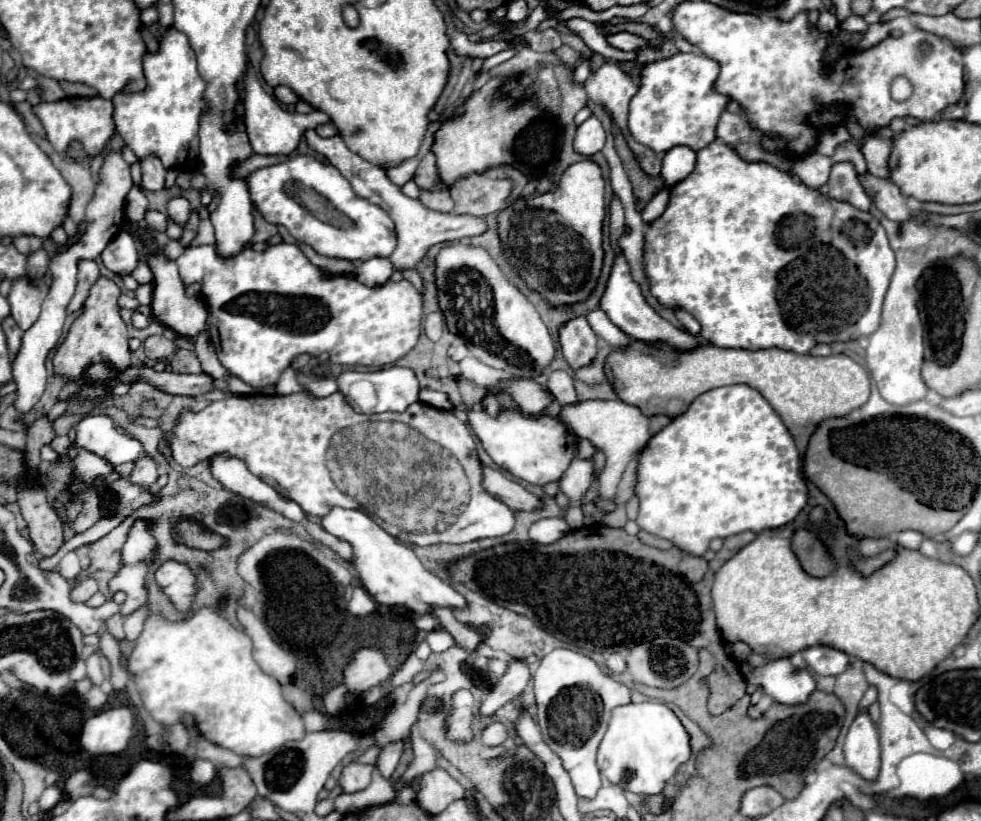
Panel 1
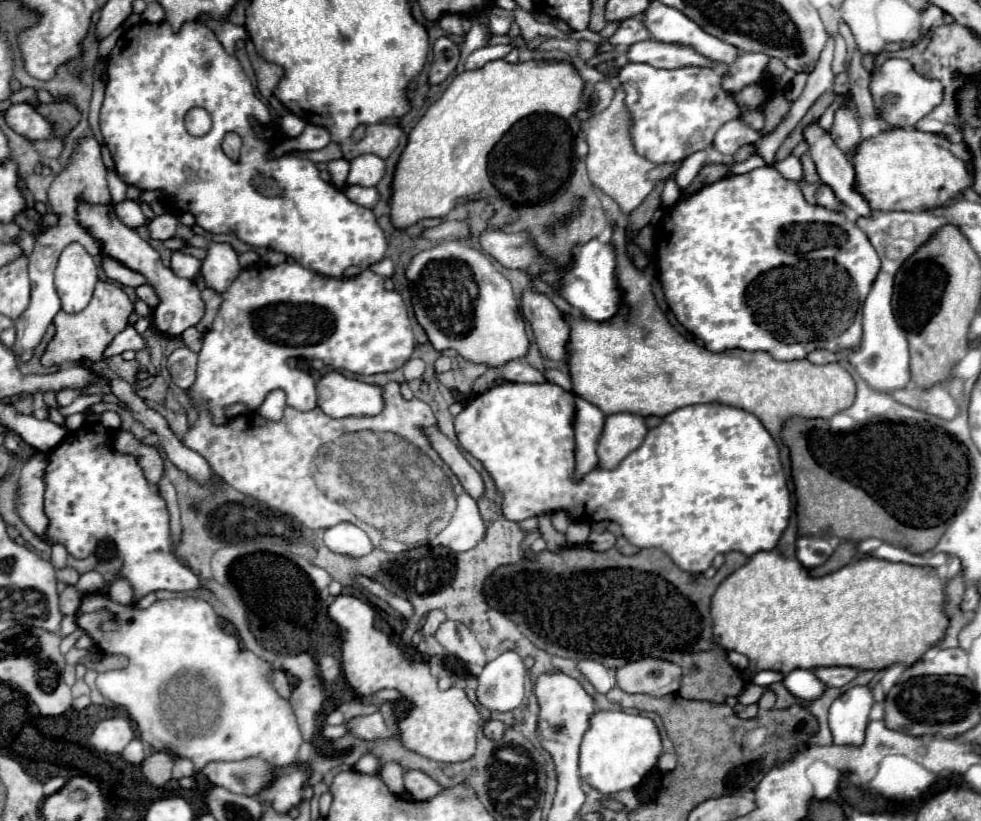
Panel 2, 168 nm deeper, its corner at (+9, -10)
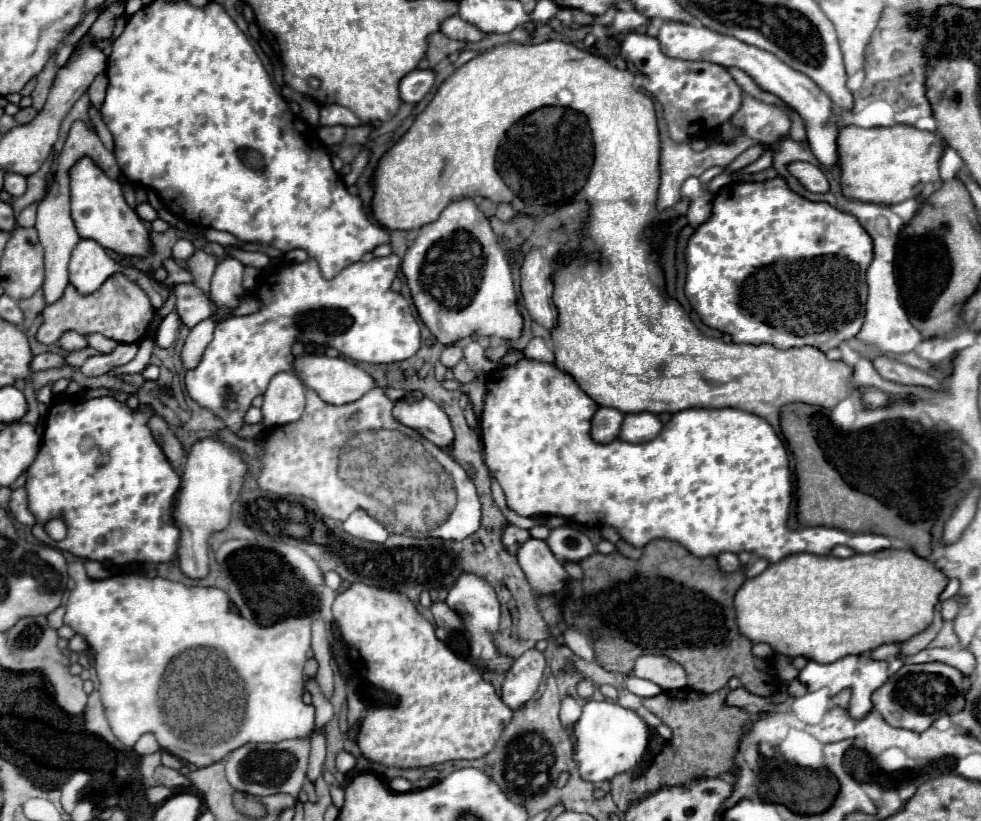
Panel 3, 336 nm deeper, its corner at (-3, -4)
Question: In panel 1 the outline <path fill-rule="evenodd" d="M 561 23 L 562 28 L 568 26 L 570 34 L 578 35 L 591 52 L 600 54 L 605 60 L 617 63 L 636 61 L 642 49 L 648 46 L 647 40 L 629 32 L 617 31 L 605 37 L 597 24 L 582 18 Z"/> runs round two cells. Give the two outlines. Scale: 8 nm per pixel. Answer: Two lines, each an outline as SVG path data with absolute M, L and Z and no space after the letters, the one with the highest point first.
M572 18L561 22L562 28L568 26L570 28L570 34L578 35L584 44L593 53L598 53L604 57L605 60L617 61L617 63L624 63L629 61L636 61L642 49L637 50L619 50L614 49L606 43L606 38L602 33L602 30L598 28L597 24L588 22L582 18Z
M624 31L608 34L605 38L606 43L608 43L609 46L619 50L637 50L638 48L644 49L648 46L647 40L644 40L644 38L640 38L640 36Z

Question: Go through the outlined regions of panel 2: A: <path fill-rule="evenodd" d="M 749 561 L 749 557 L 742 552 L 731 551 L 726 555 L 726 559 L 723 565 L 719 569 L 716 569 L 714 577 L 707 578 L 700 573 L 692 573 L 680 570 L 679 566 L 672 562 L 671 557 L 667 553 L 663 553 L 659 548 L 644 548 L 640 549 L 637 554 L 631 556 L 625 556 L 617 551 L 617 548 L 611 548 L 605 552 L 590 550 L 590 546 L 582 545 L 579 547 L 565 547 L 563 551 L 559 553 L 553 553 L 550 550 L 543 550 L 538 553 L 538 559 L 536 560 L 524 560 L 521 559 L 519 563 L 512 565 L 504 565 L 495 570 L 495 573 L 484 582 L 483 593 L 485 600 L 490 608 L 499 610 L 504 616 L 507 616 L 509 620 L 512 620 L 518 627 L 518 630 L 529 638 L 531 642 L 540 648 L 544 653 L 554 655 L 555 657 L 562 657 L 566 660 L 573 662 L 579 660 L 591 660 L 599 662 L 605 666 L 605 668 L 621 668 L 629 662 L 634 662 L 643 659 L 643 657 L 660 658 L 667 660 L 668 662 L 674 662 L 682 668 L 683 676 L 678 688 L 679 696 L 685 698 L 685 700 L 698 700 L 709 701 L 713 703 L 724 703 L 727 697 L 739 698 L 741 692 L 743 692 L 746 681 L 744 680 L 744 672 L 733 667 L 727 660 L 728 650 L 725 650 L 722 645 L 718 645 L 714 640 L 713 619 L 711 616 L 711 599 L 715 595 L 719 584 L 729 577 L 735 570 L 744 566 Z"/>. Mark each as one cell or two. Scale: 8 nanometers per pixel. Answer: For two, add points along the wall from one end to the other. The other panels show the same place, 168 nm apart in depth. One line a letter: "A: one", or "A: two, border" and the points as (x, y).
A: one

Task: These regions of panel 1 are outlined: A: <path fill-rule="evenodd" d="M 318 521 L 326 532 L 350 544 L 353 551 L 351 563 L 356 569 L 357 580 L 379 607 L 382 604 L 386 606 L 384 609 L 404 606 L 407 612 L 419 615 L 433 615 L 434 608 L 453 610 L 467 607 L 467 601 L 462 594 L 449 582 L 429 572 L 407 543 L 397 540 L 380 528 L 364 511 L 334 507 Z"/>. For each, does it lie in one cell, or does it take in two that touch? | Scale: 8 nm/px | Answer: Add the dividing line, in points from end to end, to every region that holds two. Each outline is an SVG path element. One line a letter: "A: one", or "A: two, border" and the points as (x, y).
A: one

